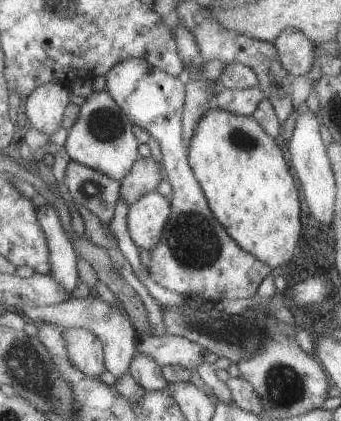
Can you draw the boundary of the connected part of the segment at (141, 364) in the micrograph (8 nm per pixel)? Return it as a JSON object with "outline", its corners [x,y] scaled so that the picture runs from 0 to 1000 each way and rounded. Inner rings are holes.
{"outline":[[[402,838],[378,884],[428,929],[472,929],[499,917],[496,903],[481,893],[478,869],[428,838]]]}

